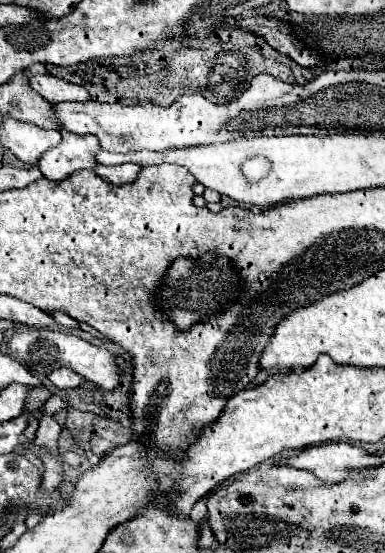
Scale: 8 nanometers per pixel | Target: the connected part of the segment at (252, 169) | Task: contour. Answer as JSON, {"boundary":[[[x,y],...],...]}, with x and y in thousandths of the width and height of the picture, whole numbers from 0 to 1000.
{"boundary":[[[660,284],[660,288],[639,291],[639,298],[629,302],[629,309],[634,309],[634,316],[639,316],[644,324],[681,324],[681,316],[691,316],[696,302],[701,302],[701,298],[691,295],[691,288]]]}

